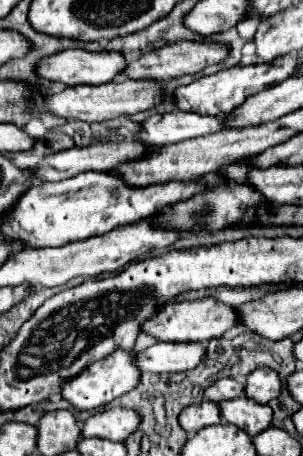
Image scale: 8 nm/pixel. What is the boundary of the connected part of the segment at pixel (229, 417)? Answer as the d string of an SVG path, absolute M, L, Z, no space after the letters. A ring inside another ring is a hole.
M242 395L238 399L220 401L220 417L226 423L232 423L238 429L246 431L250 437L254 437L270 427L272 409L268 405L260 405L250 397Z

